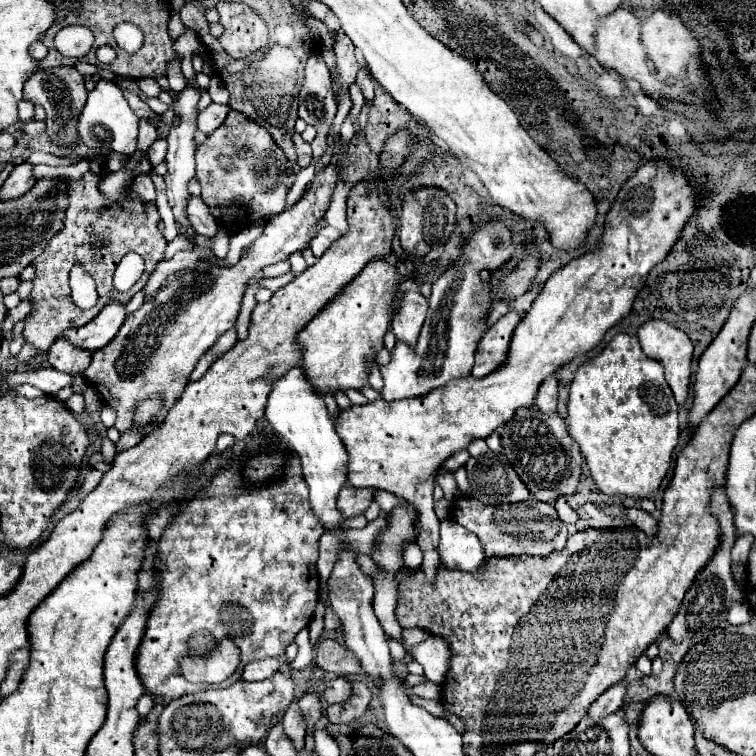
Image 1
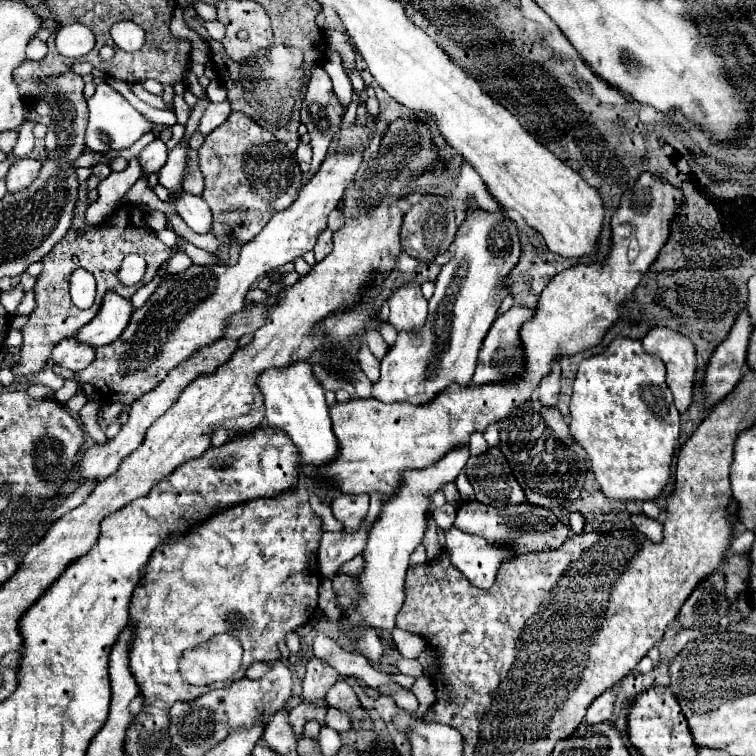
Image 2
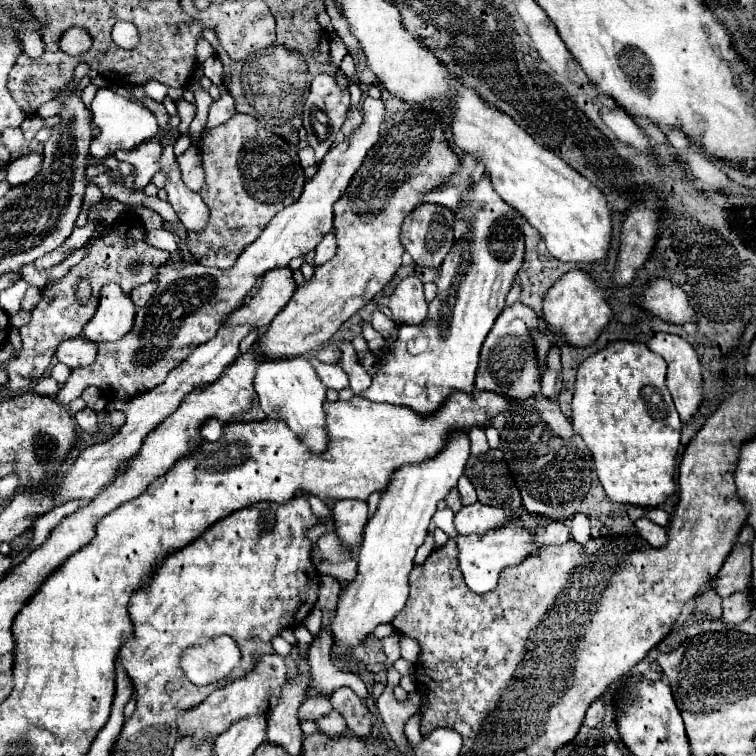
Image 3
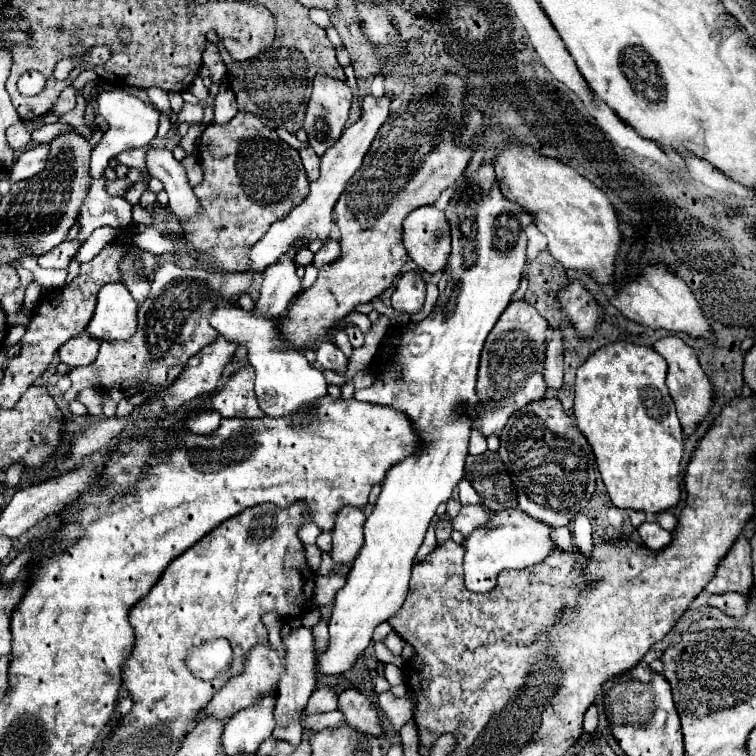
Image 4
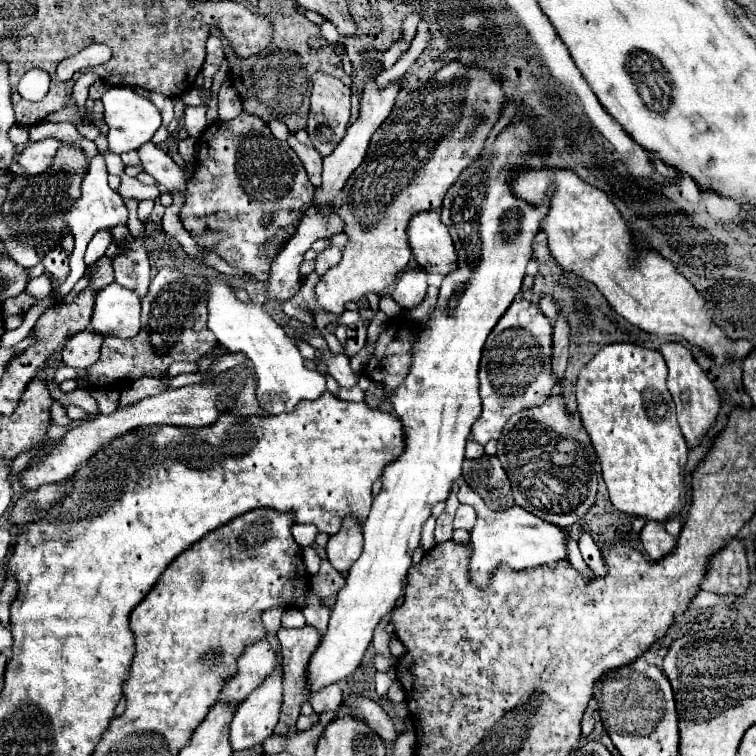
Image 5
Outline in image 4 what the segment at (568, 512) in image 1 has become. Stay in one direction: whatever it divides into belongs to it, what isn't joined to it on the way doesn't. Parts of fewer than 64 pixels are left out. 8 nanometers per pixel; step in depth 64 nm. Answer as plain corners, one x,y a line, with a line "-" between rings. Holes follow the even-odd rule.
578,514
572,522
572,530
574,530
574,544
576,548
586,556
590,558
592,556
592,548
594,548
594,540
592,540
592,528
590,528
590,522
584,514

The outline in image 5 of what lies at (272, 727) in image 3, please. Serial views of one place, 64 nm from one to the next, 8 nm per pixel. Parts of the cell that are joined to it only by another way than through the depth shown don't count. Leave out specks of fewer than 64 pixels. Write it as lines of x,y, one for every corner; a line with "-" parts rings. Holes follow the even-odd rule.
306,624
304,628
298,630
278,630
278,640
282,644
282,658
284,658
284,702
280,710
280,720
274,728
276,734
296,734
296,720
300,716
300,706
310,698
308,696
308,684
306,684
306,666
310,656
314,654
316,646
320,644
320,632

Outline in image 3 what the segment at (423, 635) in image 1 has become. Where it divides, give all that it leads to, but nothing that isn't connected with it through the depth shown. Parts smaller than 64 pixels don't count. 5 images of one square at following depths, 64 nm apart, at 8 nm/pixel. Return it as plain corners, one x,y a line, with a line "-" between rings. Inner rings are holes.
400,634
400,648
402,648
402,658
404,658
404,660
408,660
408,662
416,662
416,660
418,660
420,648
418,648
416,640

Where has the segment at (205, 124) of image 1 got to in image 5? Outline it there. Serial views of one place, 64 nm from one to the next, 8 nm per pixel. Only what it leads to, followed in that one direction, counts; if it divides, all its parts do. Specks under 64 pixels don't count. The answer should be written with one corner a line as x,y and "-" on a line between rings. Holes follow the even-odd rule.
226,80
220,86
218,92
218,114
222,122
228,122
232,118
236,118
242,112
242,104
240,104
240,94
236,94
236,88
232,88
232,82

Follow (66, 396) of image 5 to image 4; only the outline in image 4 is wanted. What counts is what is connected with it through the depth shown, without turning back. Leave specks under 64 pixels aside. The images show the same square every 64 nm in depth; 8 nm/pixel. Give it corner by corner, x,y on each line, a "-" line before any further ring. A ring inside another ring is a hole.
84,388
78,392
76,400
88,408
88,414
94,418
102,416
102,396
94,388

